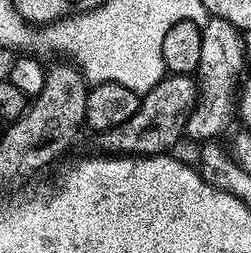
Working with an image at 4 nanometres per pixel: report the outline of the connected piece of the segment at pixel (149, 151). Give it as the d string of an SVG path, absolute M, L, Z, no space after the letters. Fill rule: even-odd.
M182 73L165 75L151 91L141 96L138 111L134 115L130 115L130 119L126 119L126 123L122 123L122 127L114 127L110 131L99 134L98 141L100 141L101 149L99 152L113 157L165 156L185 136L187 119L196 105L196 96L196 82L191 76Z

